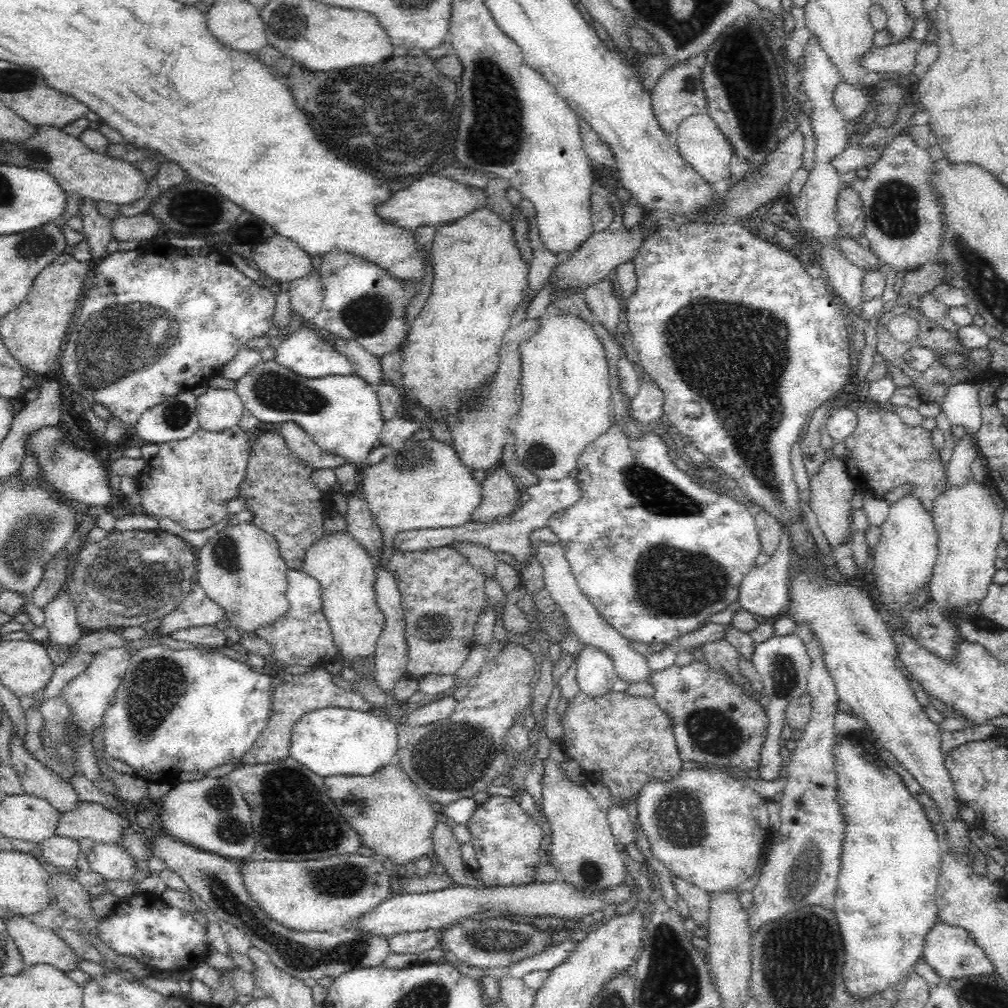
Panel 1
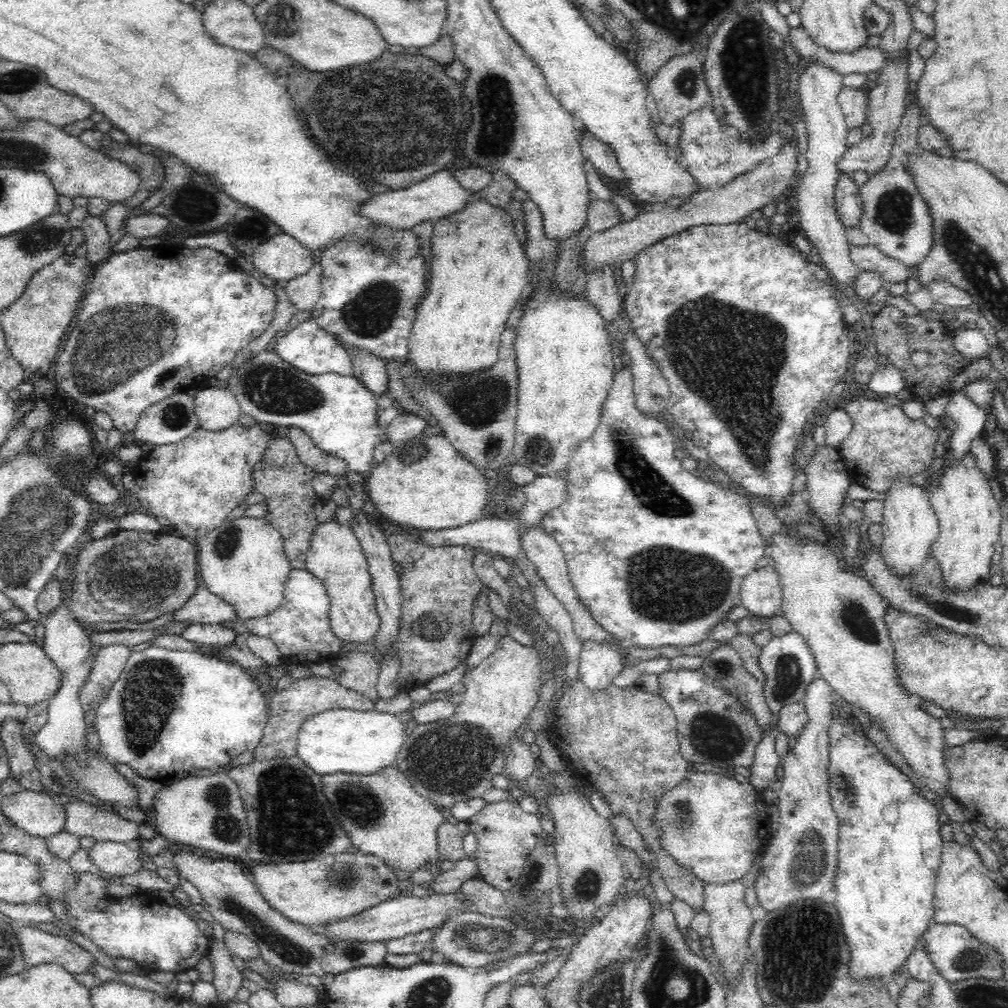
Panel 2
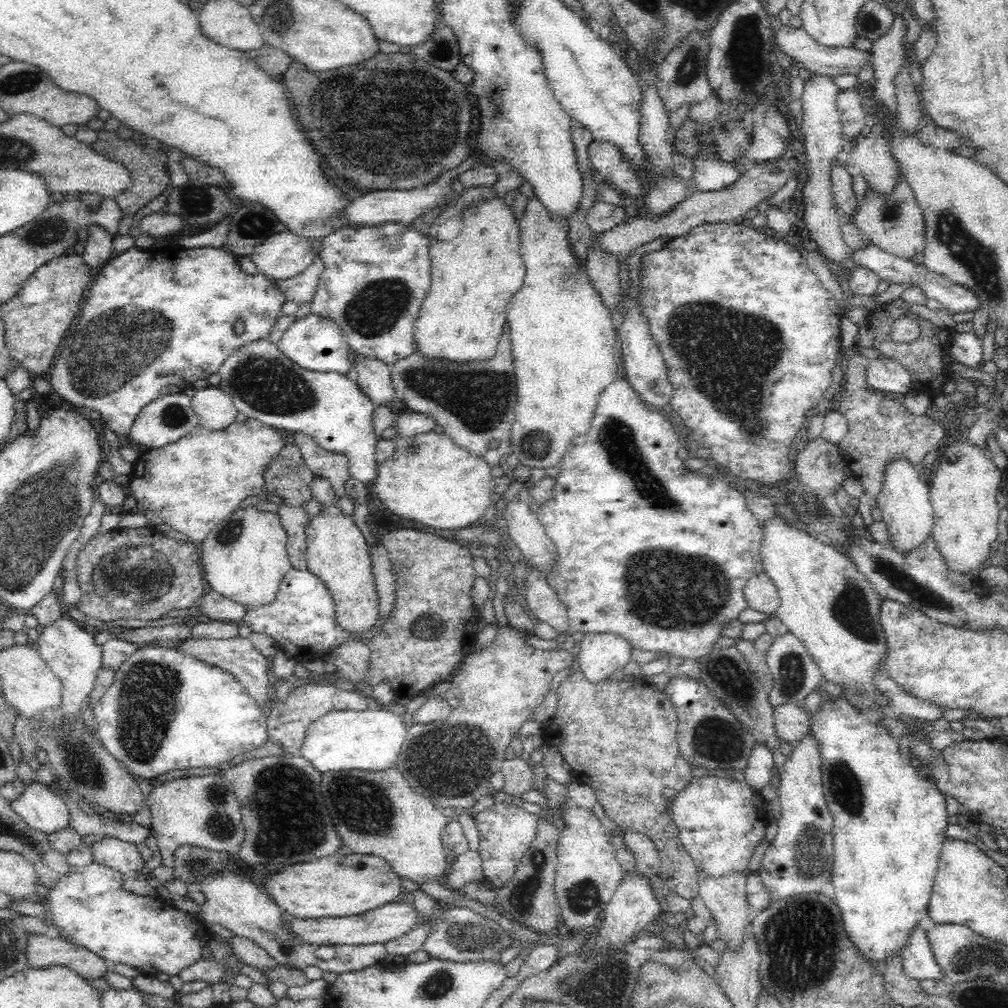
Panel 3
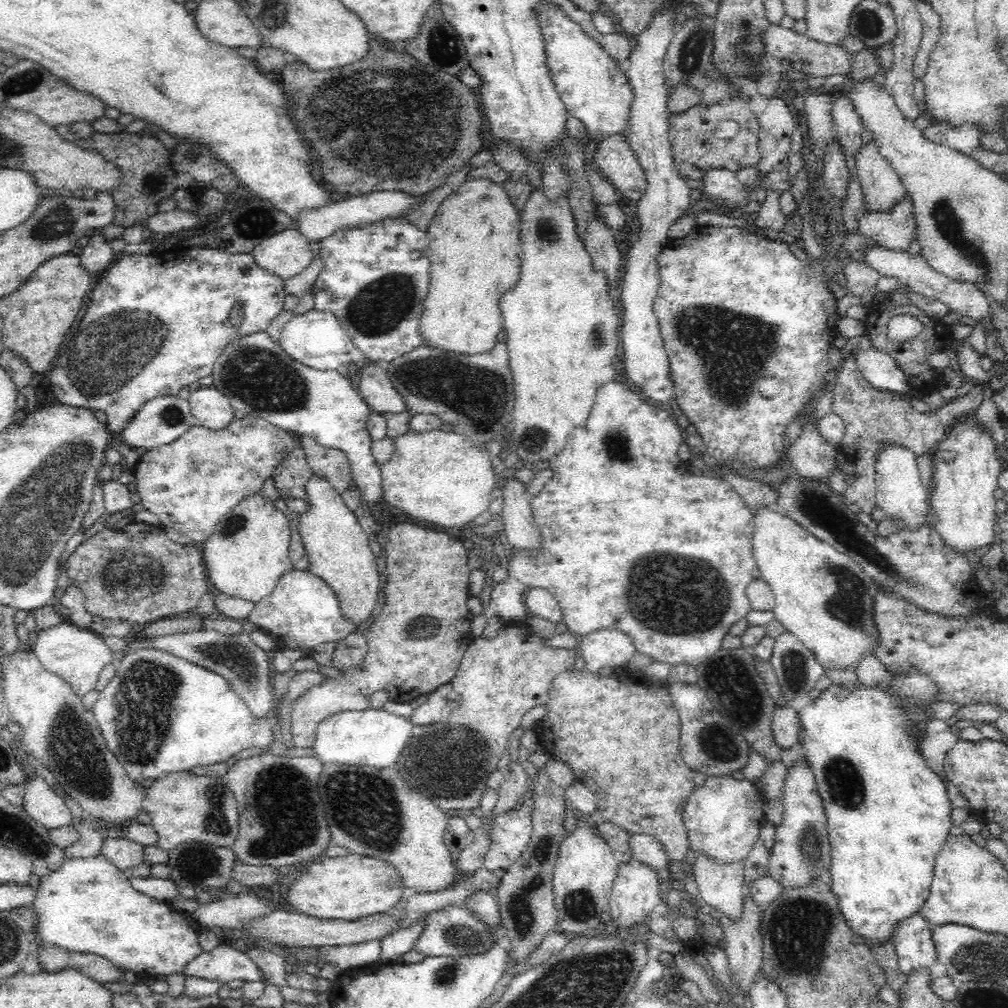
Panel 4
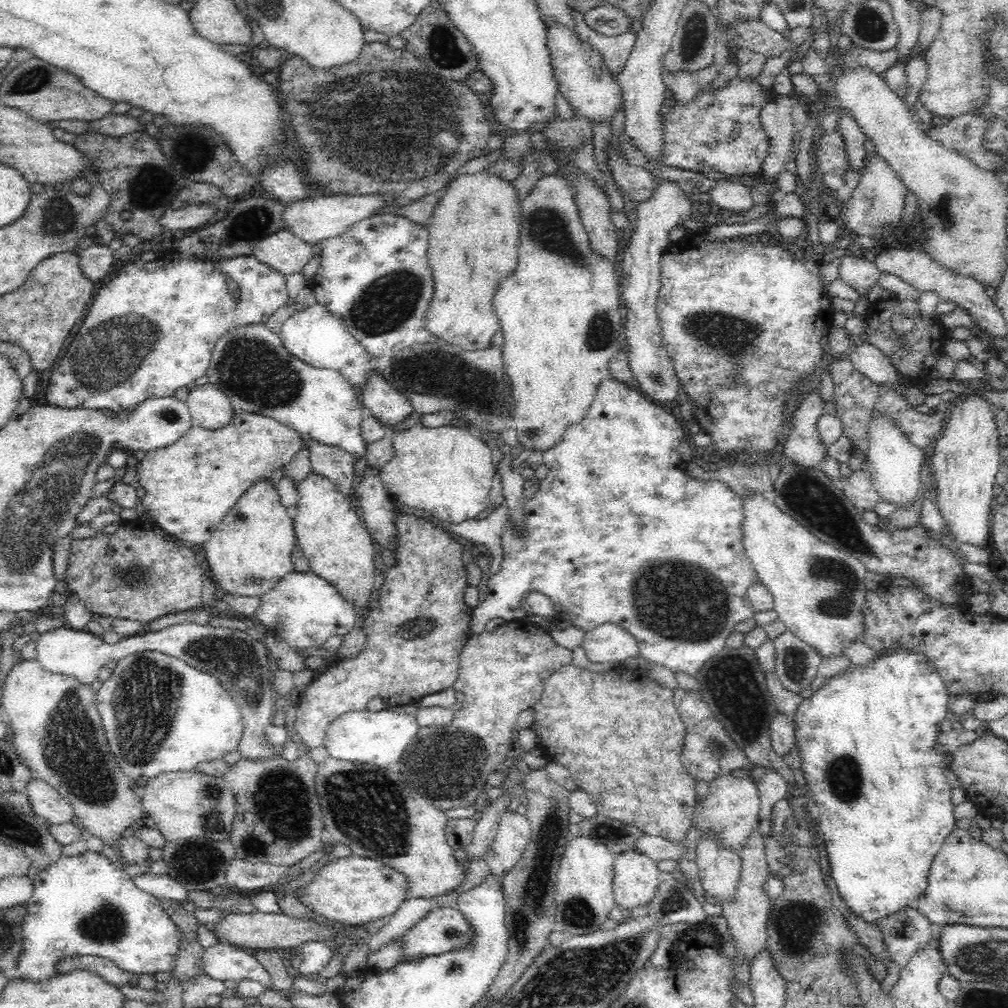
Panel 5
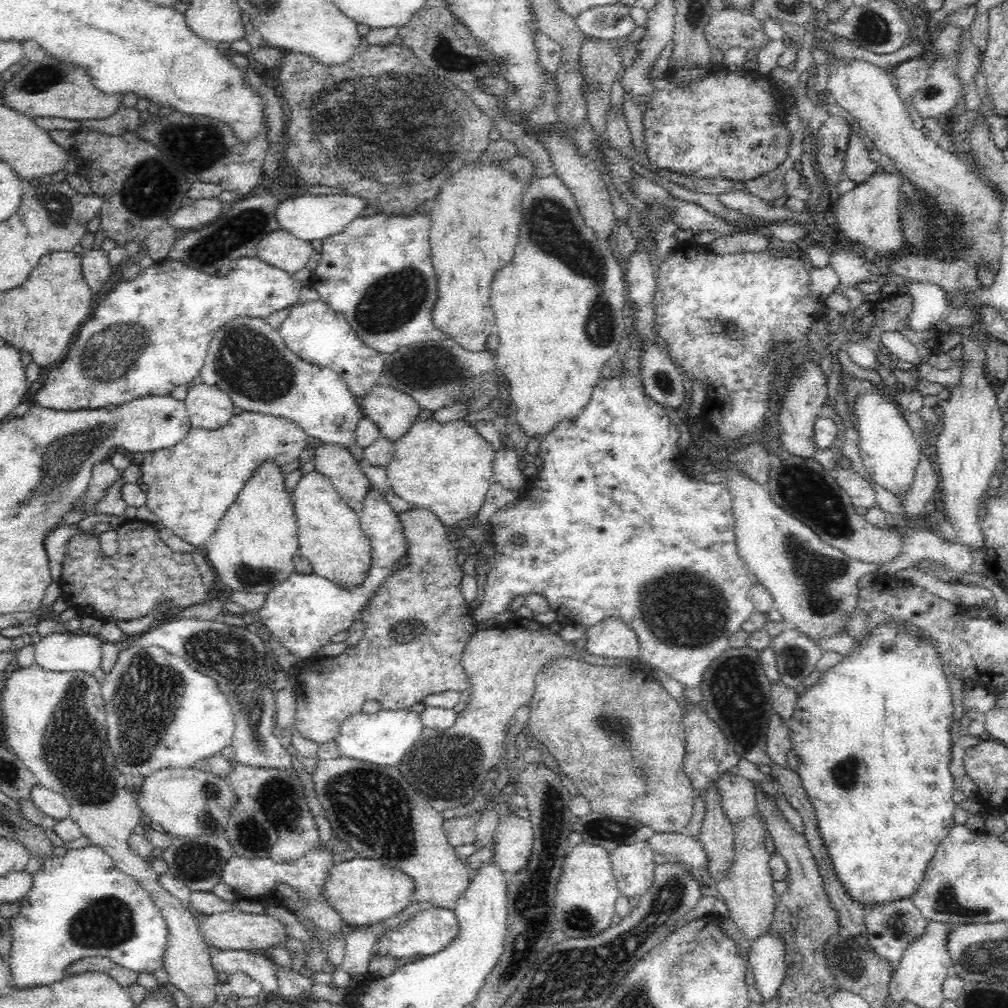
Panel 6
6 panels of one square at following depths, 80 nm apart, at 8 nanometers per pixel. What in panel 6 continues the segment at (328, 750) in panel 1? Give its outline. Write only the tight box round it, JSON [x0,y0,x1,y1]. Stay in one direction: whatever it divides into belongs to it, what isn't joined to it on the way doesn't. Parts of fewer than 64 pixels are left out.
[332,708,422,766]

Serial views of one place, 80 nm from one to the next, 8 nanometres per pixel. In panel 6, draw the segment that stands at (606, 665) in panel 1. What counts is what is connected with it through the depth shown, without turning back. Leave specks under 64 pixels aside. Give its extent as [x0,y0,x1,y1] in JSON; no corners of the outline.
[586,617,640,660]

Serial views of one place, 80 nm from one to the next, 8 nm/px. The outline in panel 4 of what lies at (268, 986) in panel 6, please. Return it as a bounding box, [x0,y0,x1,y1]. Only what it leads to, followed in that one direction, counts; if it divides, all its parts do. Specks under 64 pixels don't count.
[182,941,263,985]

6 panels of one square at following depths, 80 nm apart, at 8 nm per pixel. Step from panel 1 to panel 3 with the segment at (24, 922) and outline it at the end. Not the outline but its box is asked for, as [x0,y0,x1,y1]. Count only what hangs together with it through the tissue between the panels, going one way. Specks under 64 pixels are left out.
[27,932,110,979]

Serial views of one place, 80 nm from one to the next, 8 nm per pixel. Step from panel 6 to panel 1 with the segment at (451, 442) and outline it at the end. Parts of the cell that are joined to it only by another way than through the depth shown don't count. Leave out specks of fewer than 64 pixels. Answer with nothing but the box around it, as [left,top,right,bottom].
[358,438,480,546]

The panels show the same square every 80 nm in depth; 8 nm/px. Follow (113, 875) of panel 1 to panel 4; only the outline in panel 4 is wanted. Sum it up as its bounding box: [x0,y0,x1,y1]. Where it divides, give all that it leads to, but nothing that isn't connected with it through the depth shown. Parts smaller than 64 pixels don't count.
[100,836,146,872]

